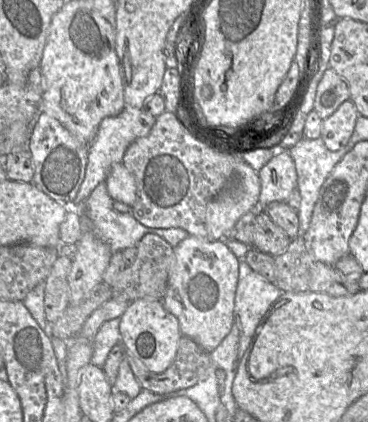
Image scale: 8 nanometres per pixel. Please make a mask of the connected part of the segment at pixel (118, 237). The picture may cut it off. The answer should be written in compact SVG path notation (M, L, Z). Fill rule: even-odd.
M101 182L94 188L83 204L83 212L91 223L91 227L99 238L105 241L112 252L122 251L129 247L136 247L142 237L148 233L156 234L166 240L173 248L182 240L190 236L181 228L150 228L139 223L131 213L119 213L113 208L114 200L110 197L105 182Z

